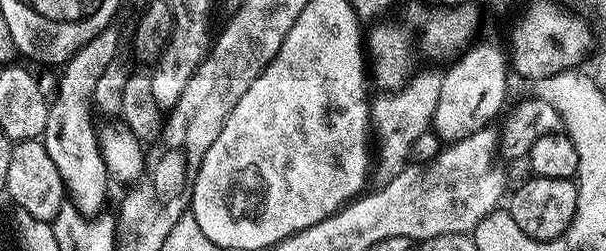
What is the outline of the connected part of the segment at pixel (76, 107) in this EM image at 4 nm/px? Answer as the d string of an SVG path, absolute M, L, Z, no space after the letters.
M113 24L106 26L64 63L65 80L57 90L57 99L54 97L49 103L47 128L43 135L47 156L51 156L55 168L59 168L59 176L65 181L68 197L85 214L104 211L105 201L109 198L111 175L101 155L99 130L96 125L93 127L89 104L91 106L94 101L93 93L99 76L103 76L106 65L118 57L121 34L115 27Z

